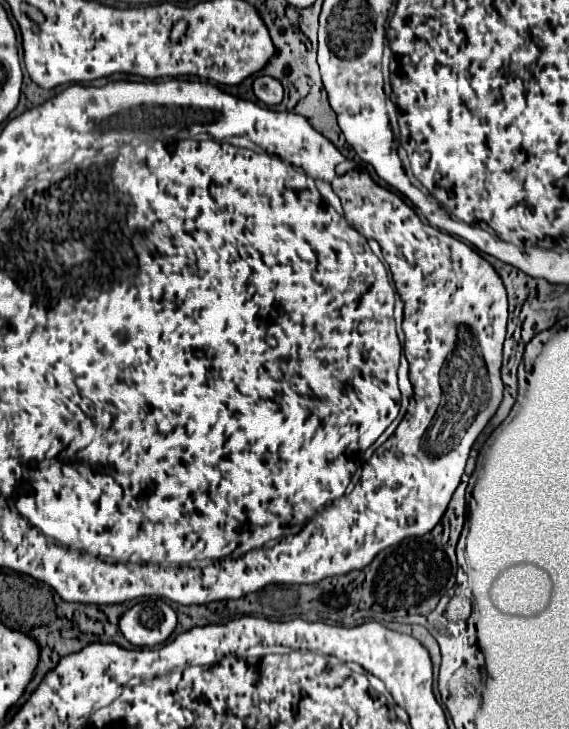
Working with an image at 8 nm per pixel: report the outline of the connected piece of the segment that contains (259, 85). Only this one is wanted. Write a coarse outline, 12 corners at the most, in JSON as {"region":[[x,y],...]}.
{"region":[[256,76],[252,90],[264,104],[282,100],[282,84],[272,76]]}

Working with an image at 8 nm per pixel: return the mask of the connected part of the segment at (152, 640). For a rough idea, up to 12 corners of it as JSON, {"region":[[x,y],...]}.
{"region":[[160,598],[134,604],[120,630],[134,646],[158,646],[176,628]]}

